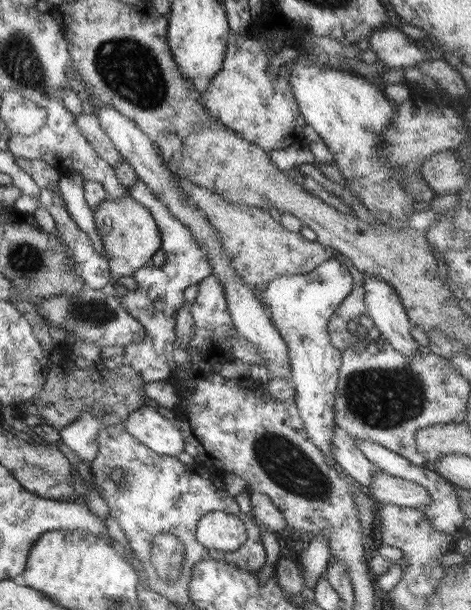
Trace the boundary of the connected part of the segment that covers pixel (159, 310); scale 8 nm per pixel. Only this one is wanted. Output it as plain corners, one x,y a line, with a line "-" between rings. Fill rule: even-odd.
138,179
134,185
128,187
130,196
144,205
156,221
160,230
161,250
166,254
166,261
160,267
154,266
152,261
137,269
132,276
137,283
137,290
128,291
125,296
119,297
120,305
144,326
144,339
140,343
125,346
124,356
117,358
118,363
132,367
144,383
150,381
169,381
176,372
173,359
174,340
176,337
176,322
178,309
184,305
184,291
190,285
199,284
206,277
212,275
212,266
208,260
206,250
200,246
196,236
182,221
174,220
169,208
160,201
160,198
150,192
150,188

